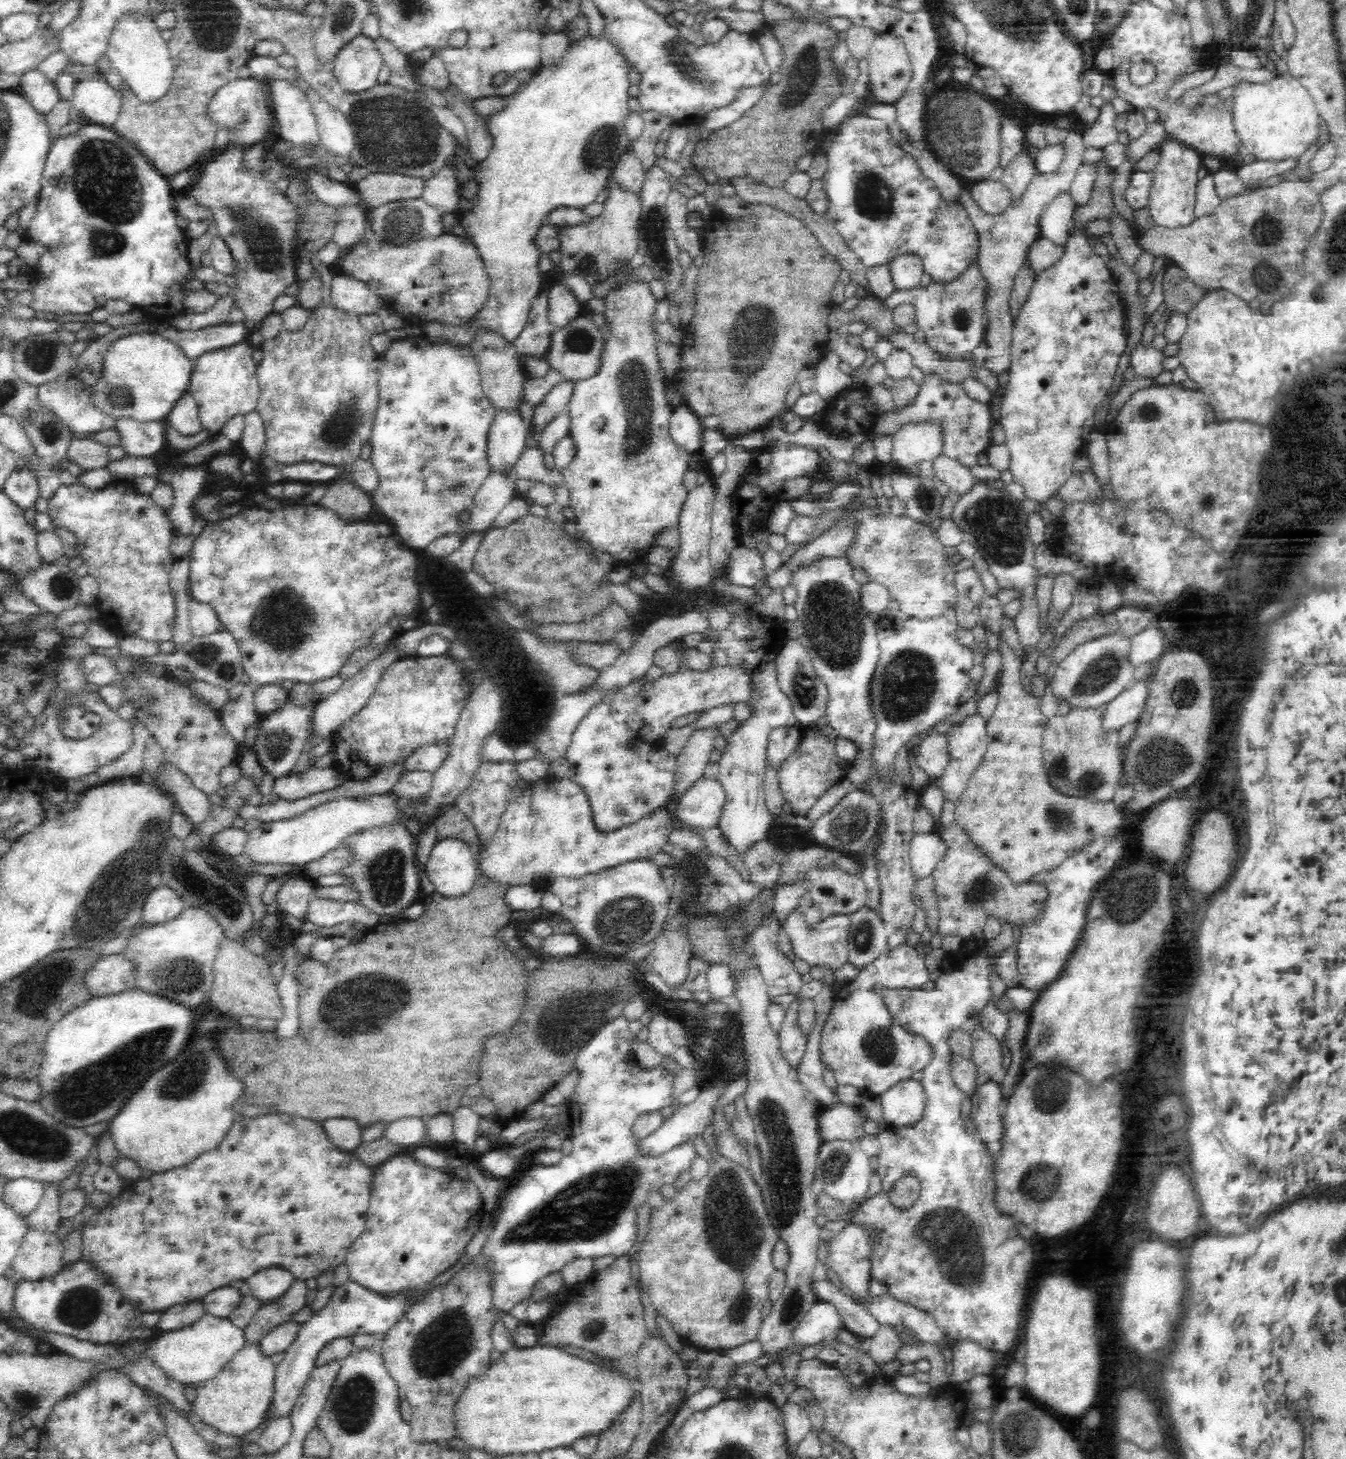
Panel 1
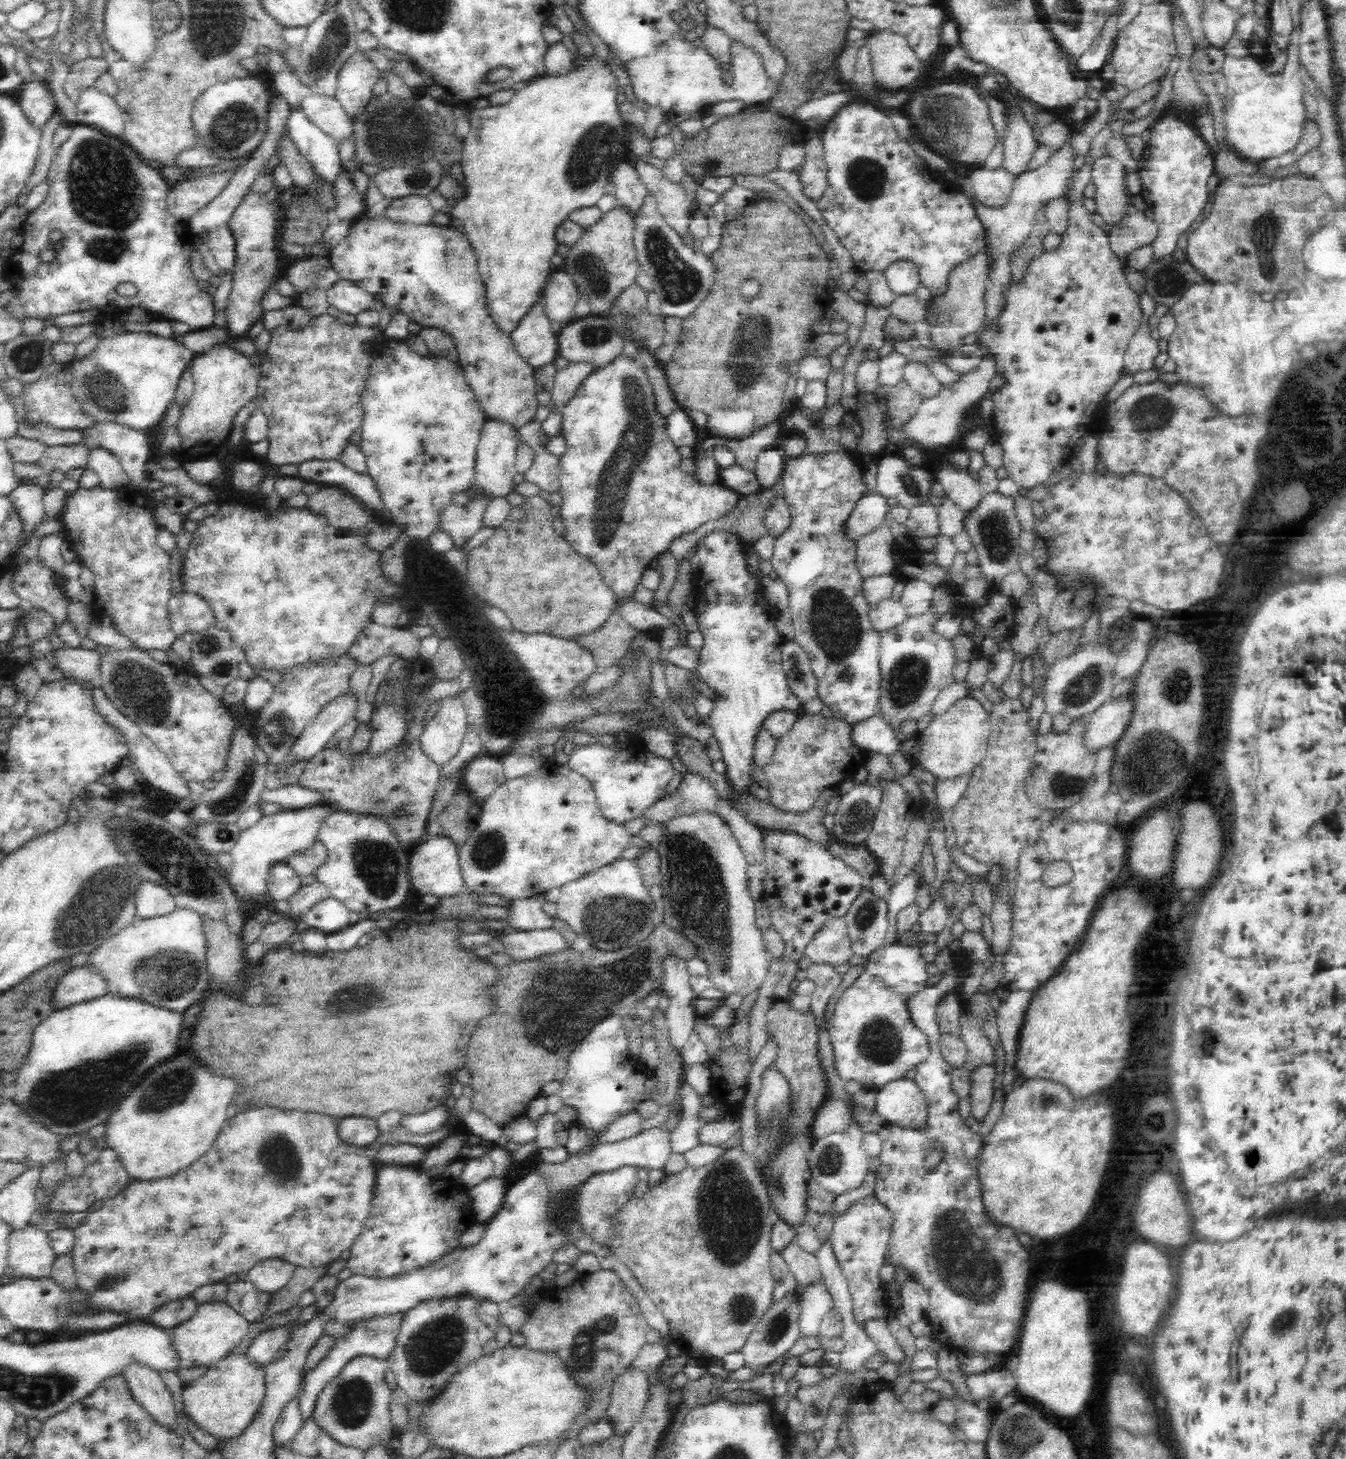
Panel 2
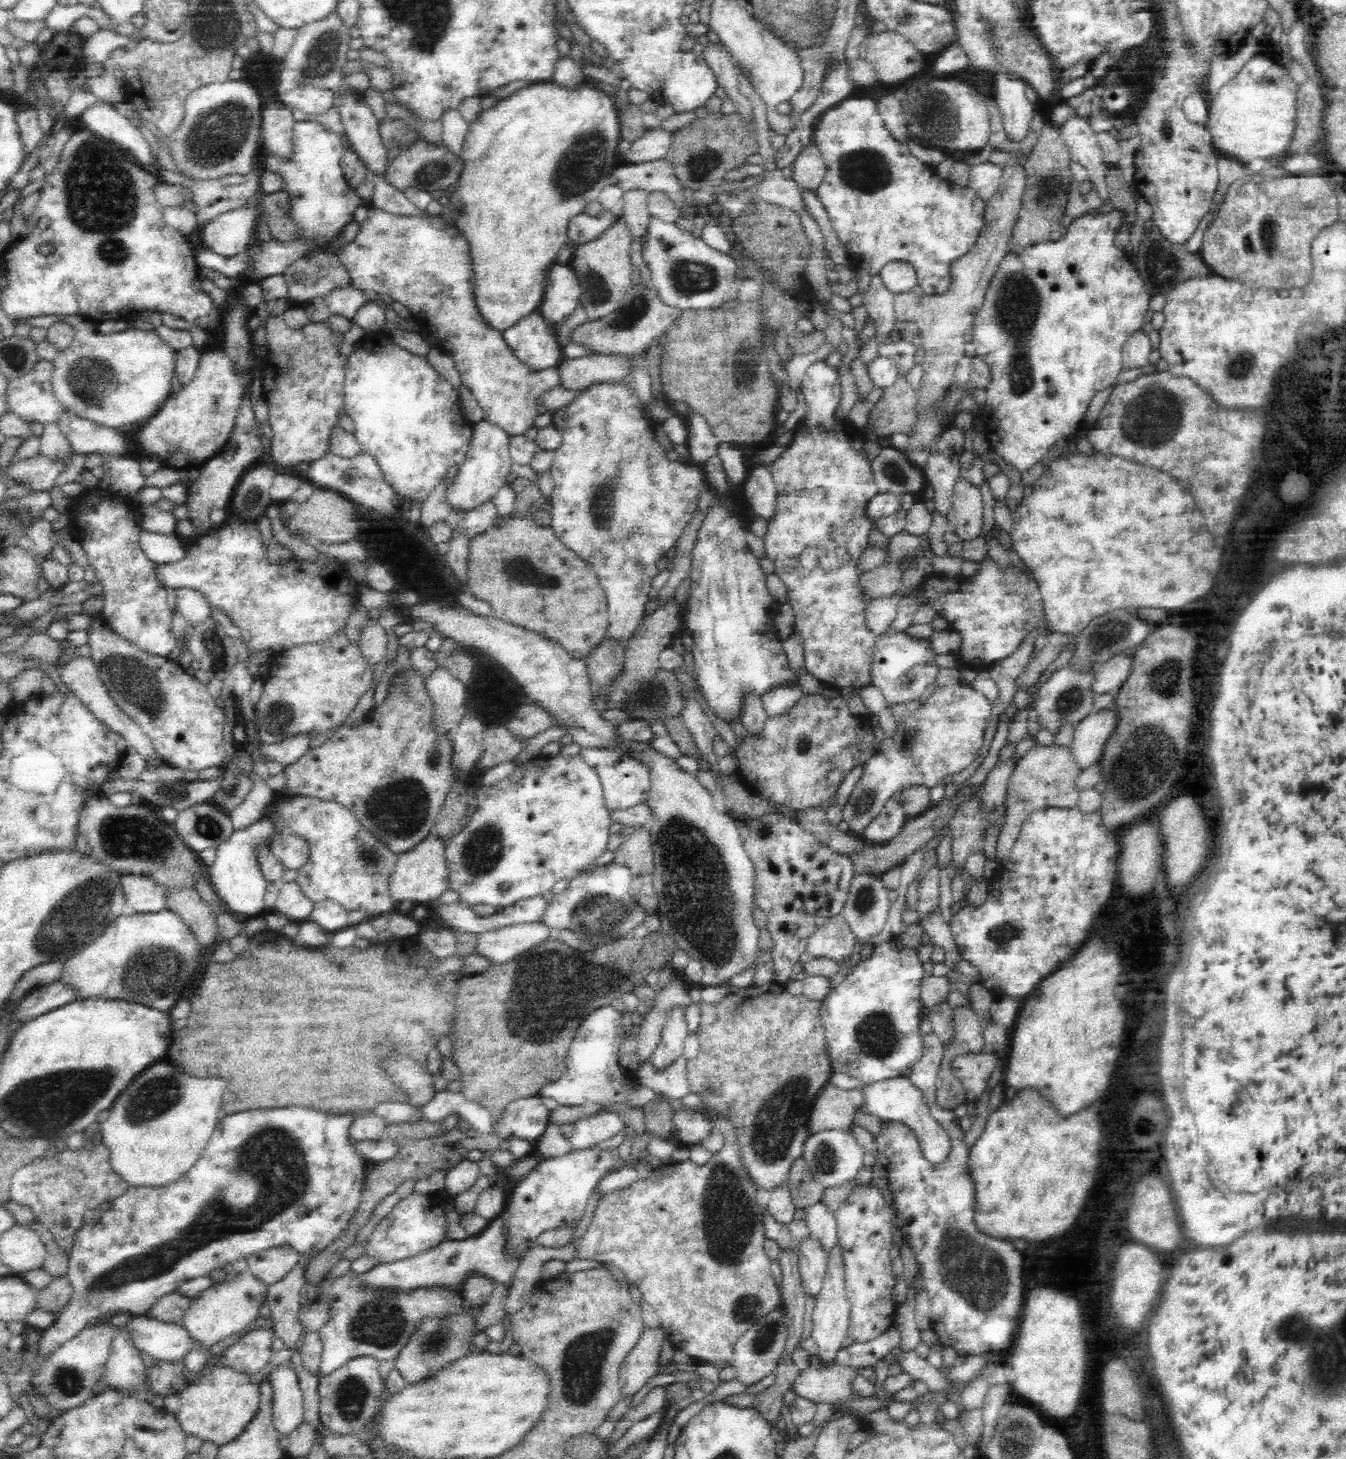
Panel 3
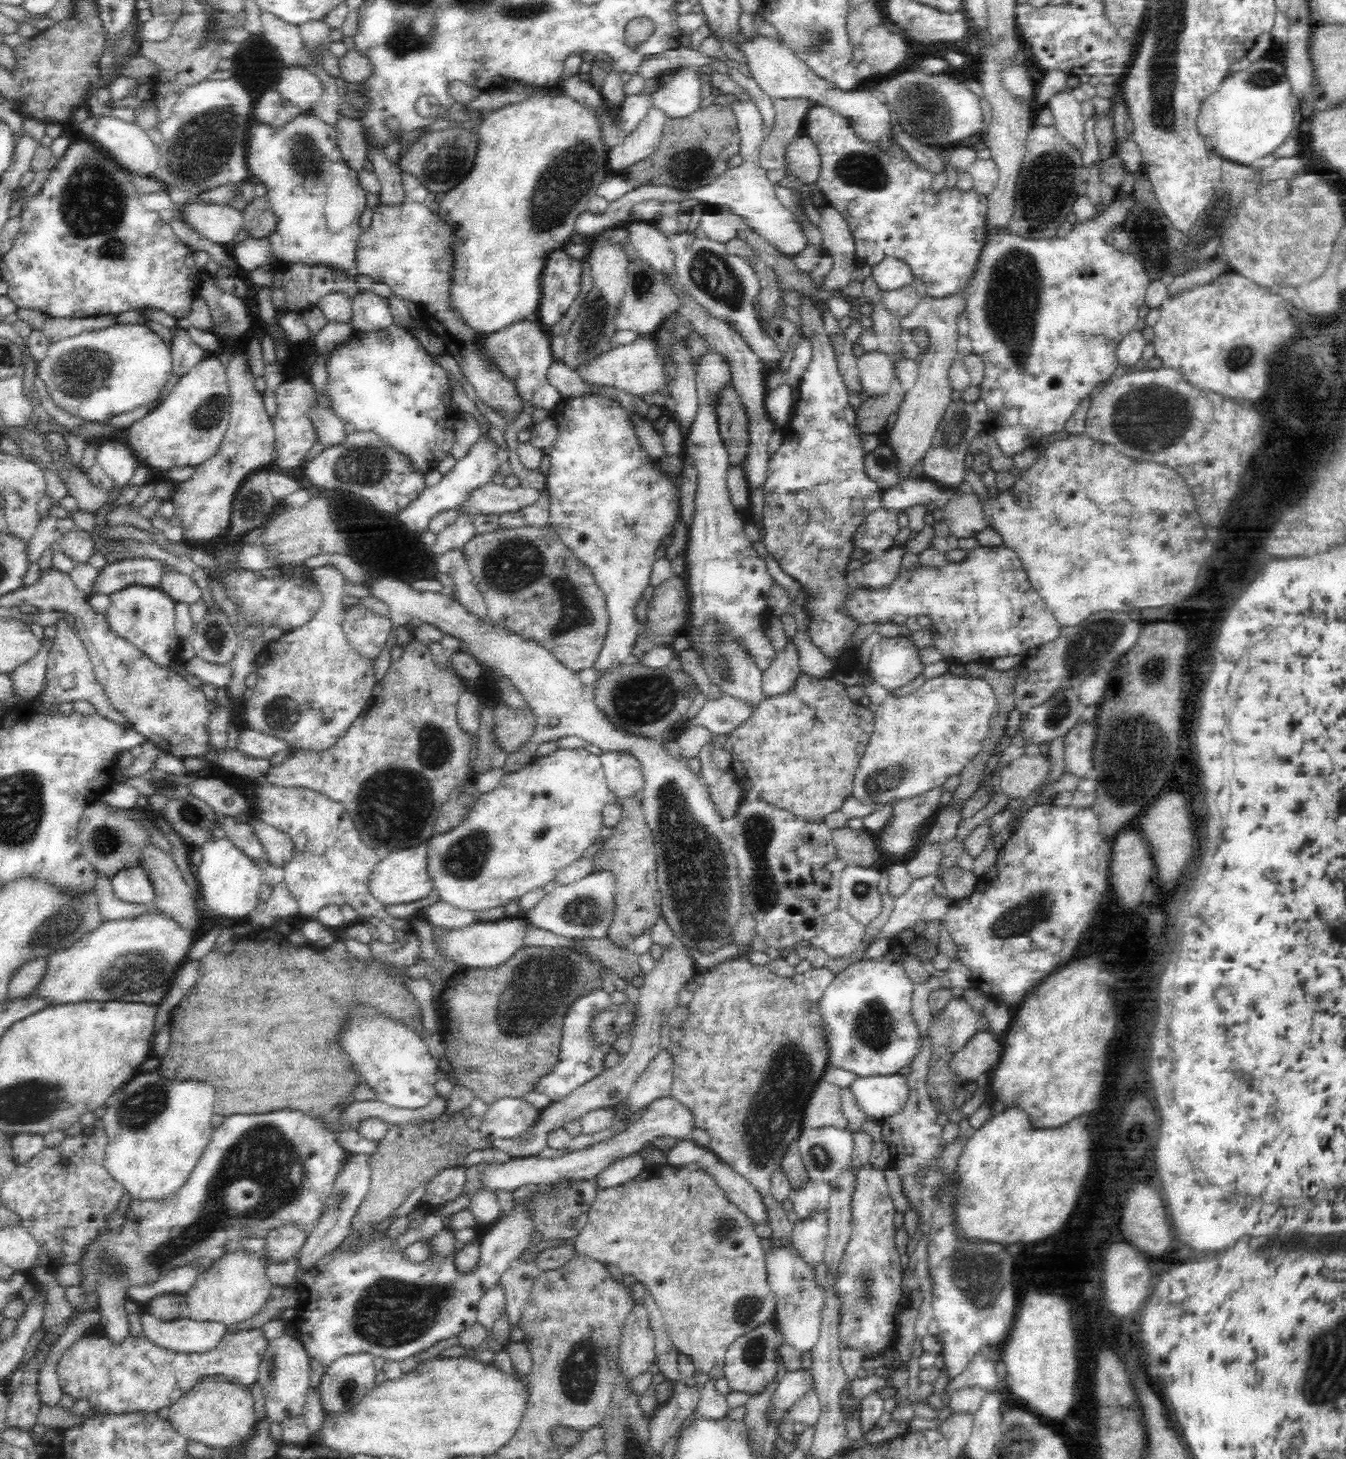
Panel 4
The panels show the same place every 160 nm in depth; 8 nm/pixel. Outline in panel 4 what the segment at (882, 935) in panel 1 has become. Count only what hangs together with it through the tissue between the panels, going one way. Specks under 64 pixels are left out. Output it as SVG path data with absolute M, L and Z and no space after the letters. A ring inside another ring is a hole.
M846 864L840 876L837 908L848 911L854 918L867 925L881 911L881 895L877 889L882 873L876 868Z

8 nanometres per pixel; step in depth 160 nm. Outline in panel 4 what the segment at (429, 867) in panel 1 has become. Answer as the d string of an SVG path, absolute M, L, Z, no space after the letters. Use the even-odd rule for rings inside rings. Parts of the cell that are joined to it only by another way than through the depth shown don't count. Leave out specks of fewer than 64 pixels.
M424 843L412 848L405 848L379 856L374 864L367 883L370 897L387 909L392 905L408 904L426 898L433 890L428 871L426 871L426 845Z

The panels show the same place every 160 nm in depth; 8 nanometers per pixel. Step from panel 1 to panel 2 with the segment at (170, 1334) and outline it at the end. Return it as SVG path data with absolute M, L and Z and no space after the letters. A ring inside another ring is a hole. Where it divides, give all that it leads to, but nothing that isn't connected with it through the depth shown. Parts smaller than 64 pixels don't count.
M224 1301L204 1302L197 1306L190 1318L173 1327L174 1344L180 1351L183 1362L196 1359L201 1365L213 1366L225 1358L226 1352L234 1348L248 1332L250 1321L239 1310Z

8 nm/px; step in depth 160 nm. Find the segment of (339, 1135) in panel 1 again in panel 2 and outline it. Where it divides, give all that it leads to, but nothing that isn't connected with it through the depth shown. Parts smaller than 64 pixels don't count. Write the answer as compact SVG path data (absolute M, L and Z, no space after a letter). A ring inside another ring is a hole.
M344 1117L339 1122L339 1135L350 1146L366 1147L380 1134L376 1118Z

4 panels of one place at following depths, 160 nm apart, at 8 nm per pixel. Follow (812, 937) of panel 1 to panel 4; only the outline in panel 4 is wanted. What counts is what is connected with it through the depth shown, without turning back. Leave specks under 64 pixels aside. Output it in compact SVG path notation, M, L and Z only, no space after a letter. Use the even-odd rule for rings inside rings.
M836 909L824 917L820 934L810 941L822 948L831 958L841 958L858 950L864 936L866 924L854 918L848 911Z

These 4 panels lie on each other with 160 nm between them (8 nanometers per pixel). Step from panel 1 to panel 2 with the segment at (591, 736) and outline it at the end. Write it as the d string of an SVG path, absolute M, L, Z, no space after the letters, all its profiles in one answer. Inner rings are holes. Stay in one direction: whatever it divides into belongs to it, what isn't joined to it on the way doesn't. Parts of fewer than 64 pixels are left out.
M596 744L576 745L573 749L569 760L570 769L590 779L602 815L620 824L639 818L646 808L656 802L675 772L670 761L651 755L638 759L627 750L618 753Z

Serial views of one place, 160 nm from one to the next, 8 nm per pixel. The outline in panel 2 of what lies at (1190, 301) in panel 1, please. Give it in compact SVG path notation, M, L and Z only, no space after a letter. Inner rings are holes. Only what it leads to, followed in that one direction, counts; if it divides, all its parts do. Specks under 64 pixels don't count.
M1170 254L1150 258L1151 262L1145 267L1144 280L1146 291L1157 304L1163 303L1170 307L1186 287L1202 283L1206 278L1190 261L1177 260Z

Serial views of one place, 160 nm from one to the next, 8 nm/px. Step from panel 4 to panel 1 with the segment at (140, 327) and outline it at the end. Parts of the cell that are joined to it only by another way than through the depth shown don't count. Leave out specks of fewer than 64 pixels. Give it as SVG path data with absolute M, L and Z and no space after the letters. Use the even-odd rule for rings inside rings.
M142 332L118 338L104 352L100 374L88 384L92 407L114 420L130 418L138 423L166 422L178 398L189 388L193 368L193 359L158 334Z

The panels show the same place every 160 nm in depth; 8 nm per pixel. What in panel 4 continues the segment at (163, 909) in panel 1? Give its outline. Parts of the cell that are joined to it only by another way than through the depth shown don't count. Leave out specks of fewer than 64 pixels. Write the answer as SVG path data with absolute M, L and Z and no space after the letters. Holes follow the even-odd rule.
M138 865L126 866L112 874L110 882L114 896L124 902L153 902L152 884L147 878L146 871Z

